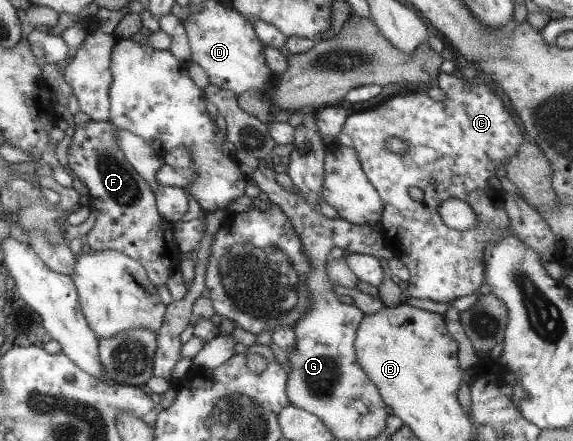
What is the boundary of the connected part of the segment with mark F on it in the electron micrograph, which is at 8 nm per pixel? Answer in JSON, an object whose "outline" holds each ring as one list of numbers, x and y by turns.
{"outline":[[90,121,75,125,71,142,66,148,68,159,67,172,80,179,87,187,88,207,95,212,95,221,90,230,83,236,83,243,92,251,115,250,134,259,147,274,149,281,156,287,165,285,172,272,179,270,179,251,174,240,173,223,161,219,155,206,154,193,149,184,129,165,122,151,117,147,114,138,114,127,109,121]]}

